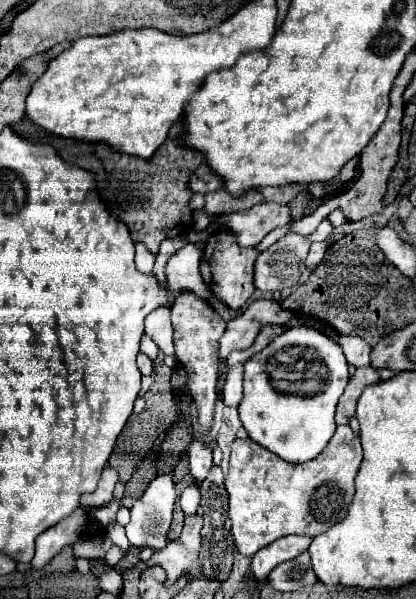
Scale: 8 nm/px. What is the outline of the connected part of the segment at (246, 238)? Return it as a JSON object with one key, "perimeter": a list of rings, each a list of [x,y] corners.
{"perimeter":[[[262,202],[244,212],[228,214],[220,220],[220,228],[232,230],[240,246],[256,246],[262,238],[278,226],[284,226],[292,220],[290,208],[276,202]]]}

